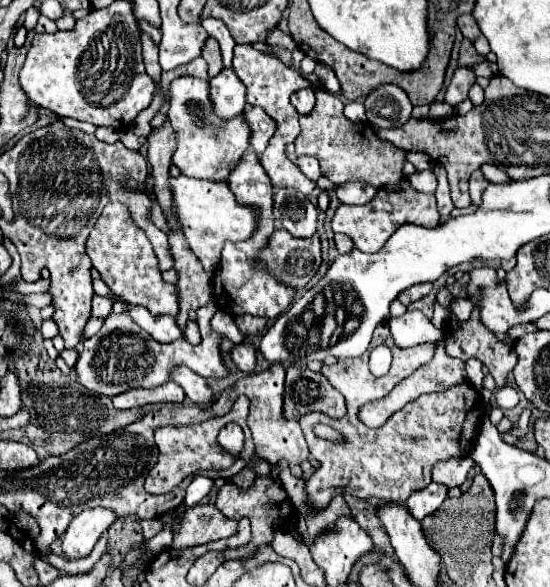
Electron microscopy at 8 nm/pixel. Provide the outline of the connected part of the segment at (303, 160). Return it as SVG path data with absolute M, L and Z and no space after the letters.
M299 156L297 158L297 166L299 170L309 178L309 180L319 180L321 178L321 170L319 170L319 162L311 156Z

